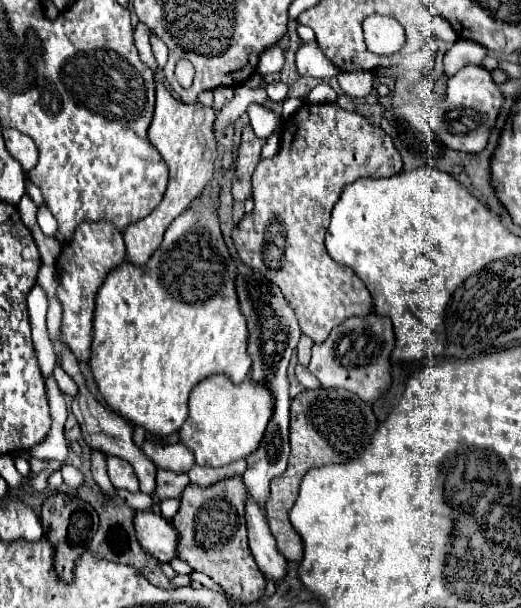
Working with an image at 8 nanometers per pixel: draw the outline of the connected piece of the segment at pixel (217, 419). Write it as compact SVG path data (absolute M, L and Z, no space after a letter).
M211 376L193 388L189 396L189 416L179 430L179 440L193 452L199 466L227 466L257 450L271 414L273 398L261 384L245 380L235 386L225 376Z

